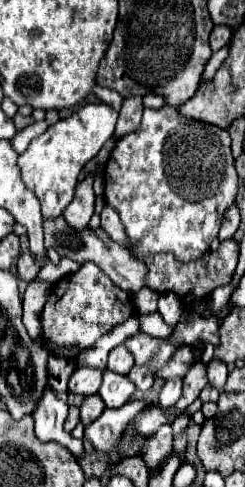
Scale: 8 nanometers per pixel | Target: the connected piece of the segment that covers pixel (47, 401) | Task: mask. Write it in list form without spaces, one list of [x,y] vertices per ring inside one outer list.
[[[46,388],[40,404],[36,406],[32,418],[36,422],[36,436],[42,442],[58,442],[72,450],[74,456],[82,452],[82,440],[72,438],[64,432],[64,422],[68,416],[68,404],[58,400],[50,388]]]

